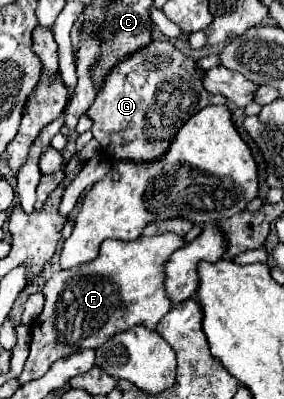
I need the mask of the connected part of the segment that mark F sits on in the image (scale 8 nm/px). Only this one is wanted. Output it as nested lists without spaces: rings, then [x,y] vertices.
[[[170,233],[140,237],[136,241],[106,239],[100,245],[100,257],[92,259],[92,263],[54,273],[42,289],[46,299],[44,311],[32,323],[30,355],[18,381],[40,379],[54,361],[86,347],[98,349],[108,337],[132,325],[154,329],[170,311],[170,301],[162,287],[162,265],[182,245],[184,237]]]

